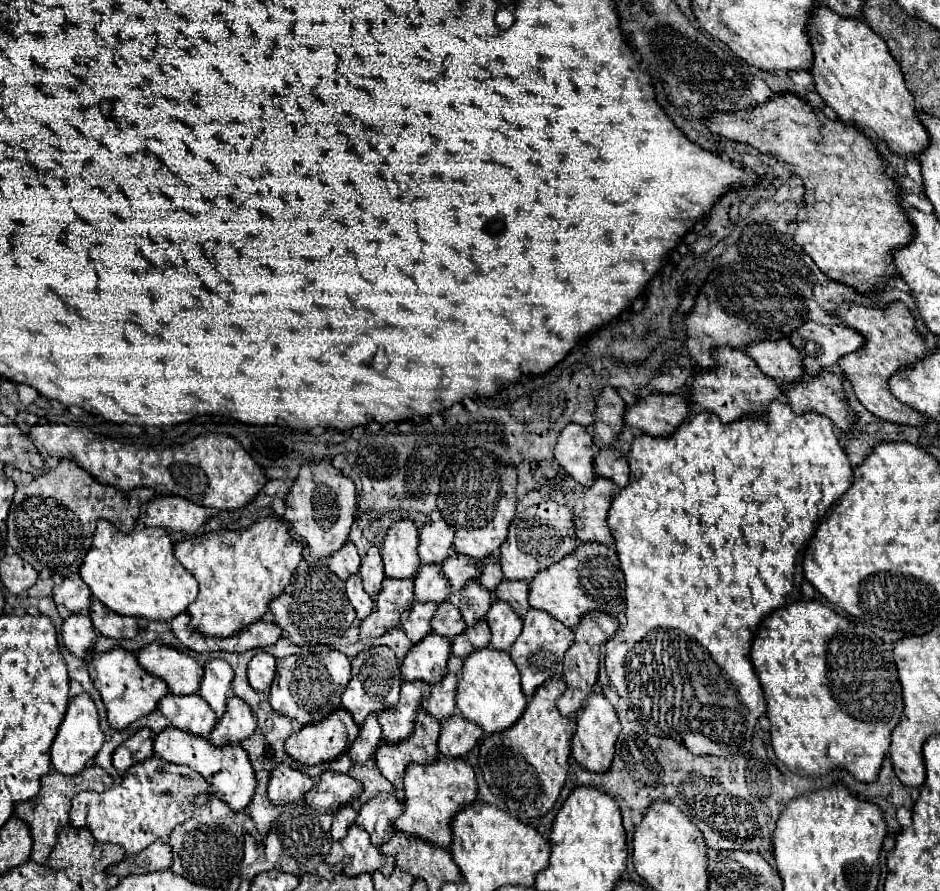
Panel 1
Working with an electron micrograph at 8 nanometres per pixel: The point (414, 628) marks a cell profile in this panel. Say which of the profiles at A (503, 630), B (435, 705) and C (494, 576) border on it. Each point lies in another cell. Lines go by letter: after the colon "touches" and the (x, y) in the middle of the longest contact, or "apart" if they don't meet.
A: apart
B: apart
C: apart

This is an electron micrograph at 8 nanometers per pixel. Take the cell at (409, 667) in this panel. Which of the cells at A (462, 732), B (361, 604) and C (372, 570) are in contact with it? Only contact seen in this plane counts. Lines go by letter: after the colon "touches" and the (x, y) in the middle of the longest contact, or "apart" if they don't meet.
A: apart
B: apart
C: apart

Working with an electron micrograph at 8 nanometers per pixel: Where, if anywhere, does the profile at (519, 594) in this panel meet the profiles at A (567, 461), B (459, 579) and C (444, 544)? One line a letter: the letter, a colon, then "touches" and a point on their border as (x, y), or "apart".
A: apart
B: apart
C: apart

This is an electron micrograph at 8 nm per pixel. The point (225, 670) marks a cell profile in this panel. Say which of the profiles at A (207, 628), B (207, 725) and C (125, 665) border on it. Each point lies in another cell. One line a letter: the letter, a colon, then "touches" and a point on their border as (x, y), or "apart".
A: apart
B: touches (208, 704)
C: apart

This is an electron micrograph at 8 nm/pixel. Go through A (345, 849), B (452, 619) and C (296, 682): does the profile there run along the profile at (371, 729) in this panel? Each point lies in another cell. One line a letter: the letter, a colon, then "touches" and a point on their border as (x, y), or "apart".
A: apart
B: apart
C: apart

